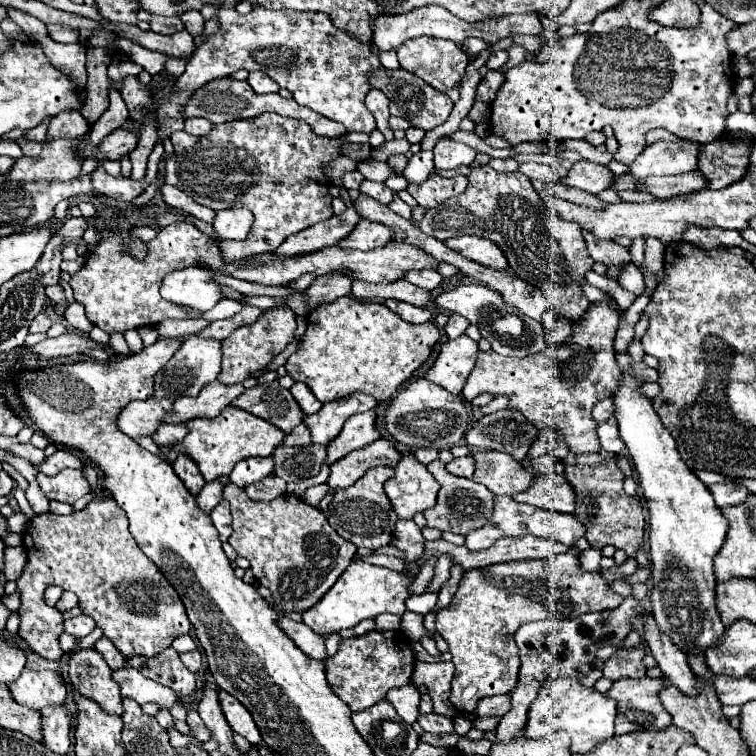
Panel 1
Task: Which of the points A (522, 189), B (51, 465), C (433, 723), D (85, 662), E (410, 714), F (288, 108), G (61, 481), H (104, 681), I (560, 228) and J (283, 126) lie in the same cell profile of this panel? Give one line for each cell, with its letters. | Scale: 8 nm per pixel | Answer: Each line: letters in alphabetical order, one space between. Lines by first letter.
A I
B
C
D H
E
F
G
J

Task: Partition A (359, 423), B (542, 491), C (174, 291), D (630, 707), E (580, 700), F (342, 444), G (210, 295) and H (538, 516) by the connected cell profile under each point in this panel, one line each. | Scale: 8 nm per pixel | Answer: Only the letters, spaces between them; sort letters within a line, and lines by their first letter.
A F
B
C G
D
E
H

